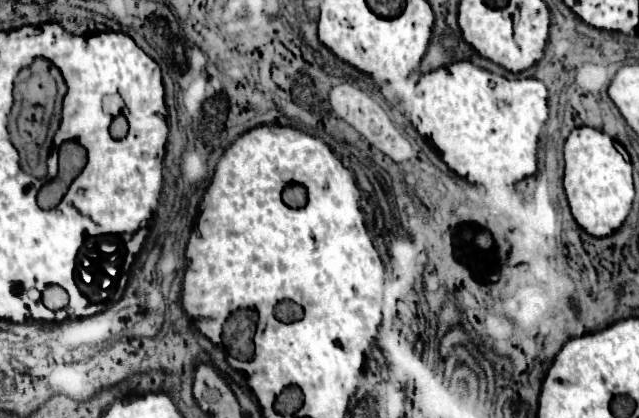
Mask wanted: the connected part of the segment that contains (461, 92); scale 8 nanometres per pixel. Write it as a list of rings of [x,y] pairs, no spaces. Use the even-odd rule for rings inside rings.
[[[453,62],[419,78],[407,116],[417,132],[441,152],[443,162],[455,174],[471,184],[509,184],[535,174],[539,132],[547,120],[547,112],[547,88],[543,82],[535,78],[507,80],[471,62]]]

